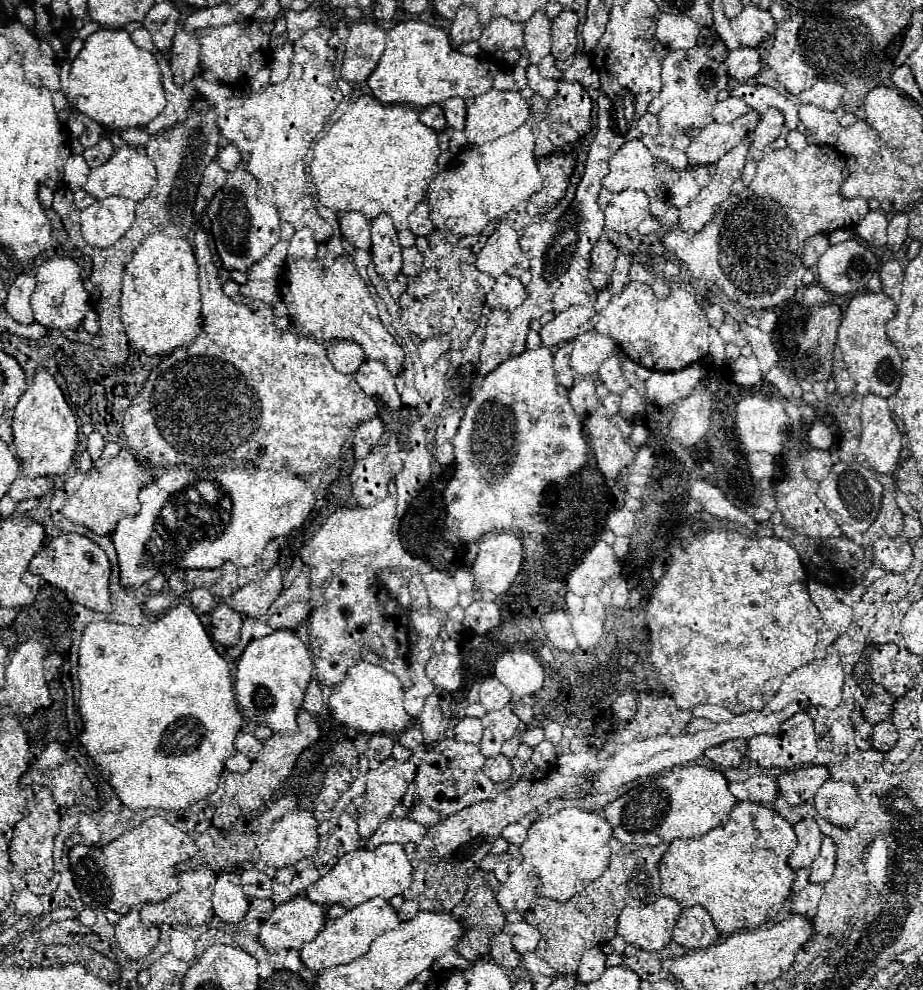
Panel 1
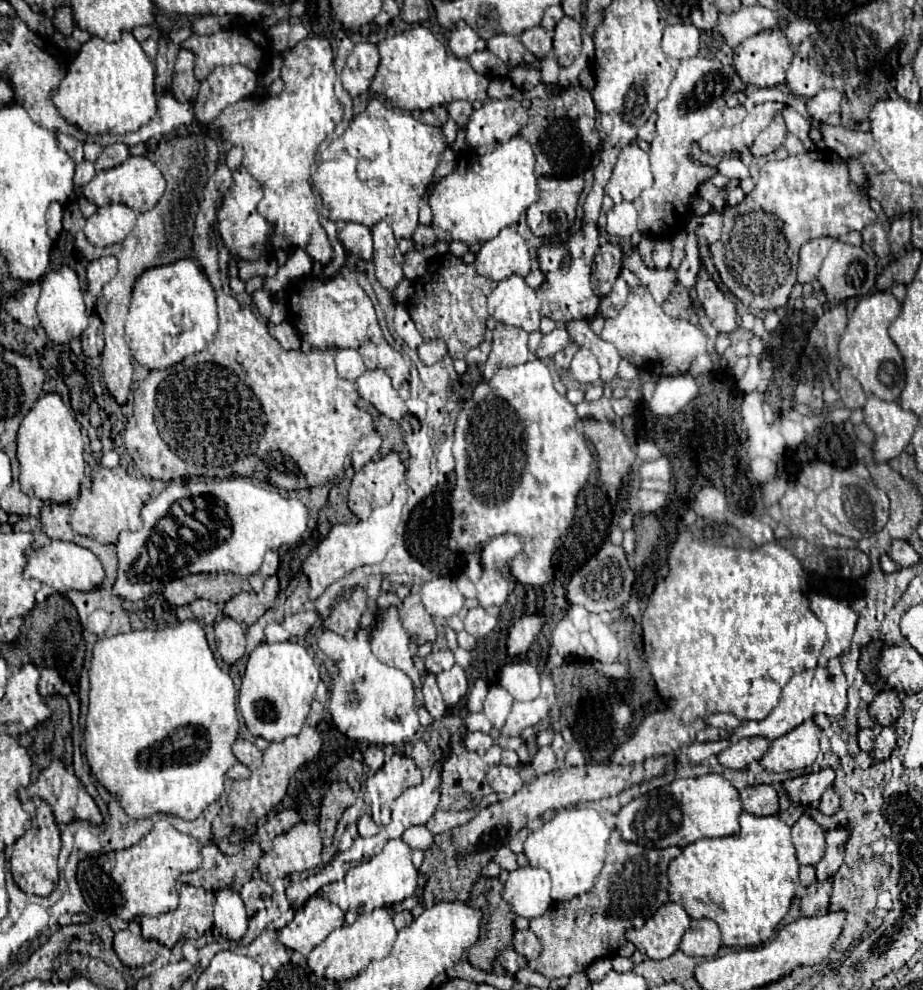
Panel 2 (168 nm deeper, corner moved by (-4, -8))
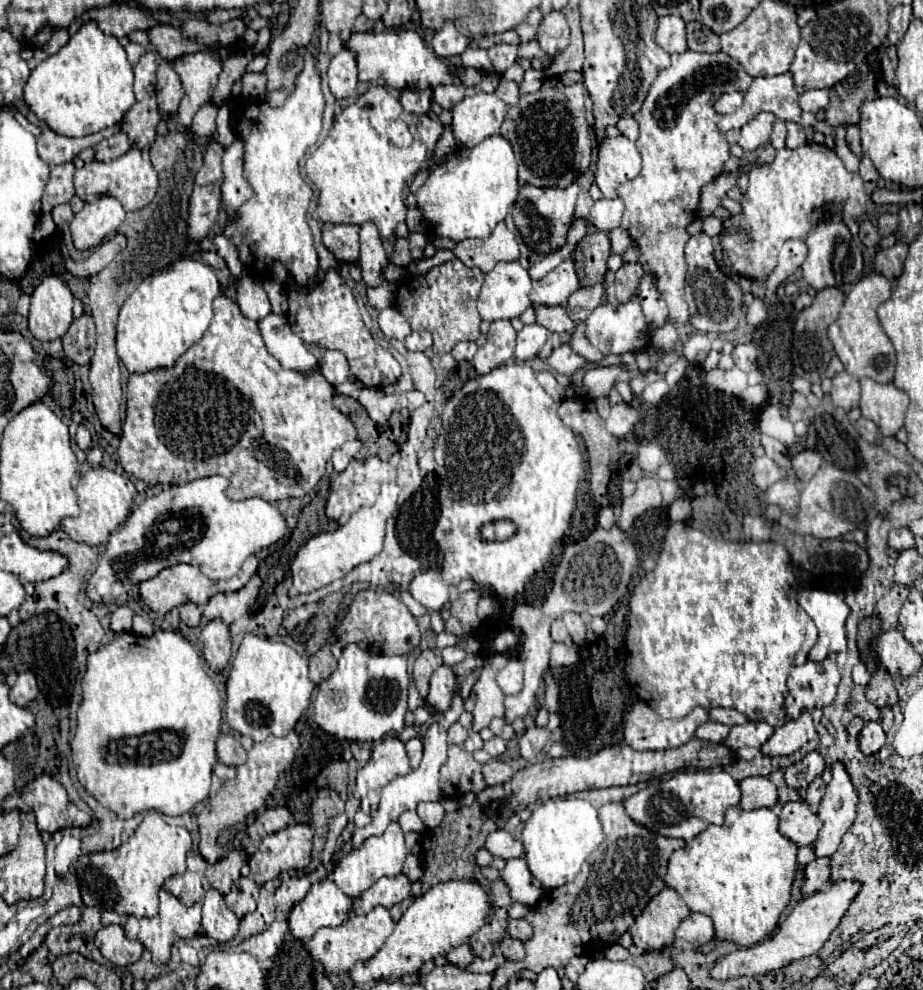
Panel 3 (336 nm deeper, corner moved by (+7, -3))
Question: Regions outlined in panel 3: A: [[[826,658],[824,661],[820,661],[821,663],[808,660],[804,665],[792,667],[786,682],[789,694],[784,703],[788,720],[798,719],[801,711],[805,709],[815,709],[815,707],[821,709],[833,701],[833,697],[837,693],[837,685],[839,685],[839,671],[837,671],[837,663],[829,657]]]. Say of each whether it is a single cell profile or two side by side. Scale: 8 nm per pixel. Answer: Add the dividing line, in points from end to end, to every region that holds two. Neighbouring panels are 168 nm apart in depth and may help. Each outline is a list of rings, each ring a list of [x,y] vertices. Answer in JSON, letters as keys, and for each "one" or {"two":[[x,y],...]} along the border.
{"A":"one"}

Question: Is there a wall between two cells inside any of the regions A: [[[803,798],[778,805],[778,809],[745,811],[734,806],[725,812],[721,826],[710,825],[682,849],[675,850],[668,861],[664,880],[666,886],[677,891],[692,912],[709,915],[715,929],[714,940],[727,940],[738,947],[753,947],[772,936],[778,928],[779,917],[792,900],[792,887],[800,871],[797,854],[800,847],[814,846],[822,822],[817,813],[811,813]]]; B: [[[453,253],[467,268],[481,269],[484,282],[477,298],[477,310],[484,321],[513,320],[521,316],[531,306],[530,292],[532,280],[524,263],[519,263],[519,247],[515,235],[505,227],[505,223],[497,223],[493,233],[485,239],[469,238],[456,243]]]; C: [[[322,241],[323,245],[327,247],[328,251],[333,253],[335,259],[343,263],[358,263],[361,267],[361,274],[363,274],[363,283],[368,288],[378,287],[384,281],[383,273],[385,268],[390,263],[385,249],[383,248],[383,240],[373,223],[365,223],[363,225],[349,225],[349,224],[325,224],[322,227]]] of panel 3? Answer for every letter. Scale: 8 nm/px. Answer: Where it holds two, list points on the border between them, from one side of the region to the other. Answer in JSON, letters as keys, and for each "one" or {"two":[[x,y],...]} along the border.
{"A":{"two":[[777,809],[778,830],[799,847]]},"B":{"two":[[516,261],[499,261],[484,274]]},"C":{"two":[[360,226],[359,244],[357,261]]}}

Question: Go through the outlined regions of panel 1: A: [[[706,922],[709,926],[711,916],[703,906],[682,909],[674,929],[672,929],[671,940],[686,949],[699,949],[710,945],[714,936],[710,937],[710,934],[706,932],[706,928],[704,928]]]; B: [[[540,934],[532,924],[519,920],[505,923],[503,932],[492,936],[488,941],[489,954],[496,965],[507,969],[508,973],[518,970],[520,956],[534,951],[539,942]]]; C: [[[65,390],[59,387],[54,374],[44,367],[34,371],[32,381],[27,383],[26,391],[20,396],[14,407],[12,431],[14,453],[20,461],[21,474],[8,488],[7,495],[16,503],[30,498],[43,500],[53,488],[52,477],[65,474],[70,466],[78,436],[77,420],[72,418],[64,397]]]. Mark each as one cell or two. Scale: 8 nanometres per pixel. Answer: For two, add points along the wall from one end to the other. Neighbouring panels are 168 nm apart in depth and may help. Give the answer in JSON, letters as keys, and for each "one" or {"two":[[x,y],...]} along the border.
{"A":"one","B":{"two":[[503,930],[509,938],[511,946],[520,955]]},"C":{"two":[[21,473],[30,478],[39,475],[51,477]]}}

